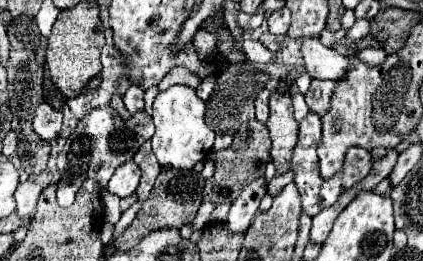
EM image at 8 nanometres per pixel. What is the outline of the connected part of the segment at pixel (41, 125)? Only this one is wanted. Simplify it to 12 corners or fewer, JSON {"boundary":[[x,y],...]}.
{"boundary":[[50,104],[36,108],[32,126],[42,140],[54,140],[62,128],[62,112]]}

